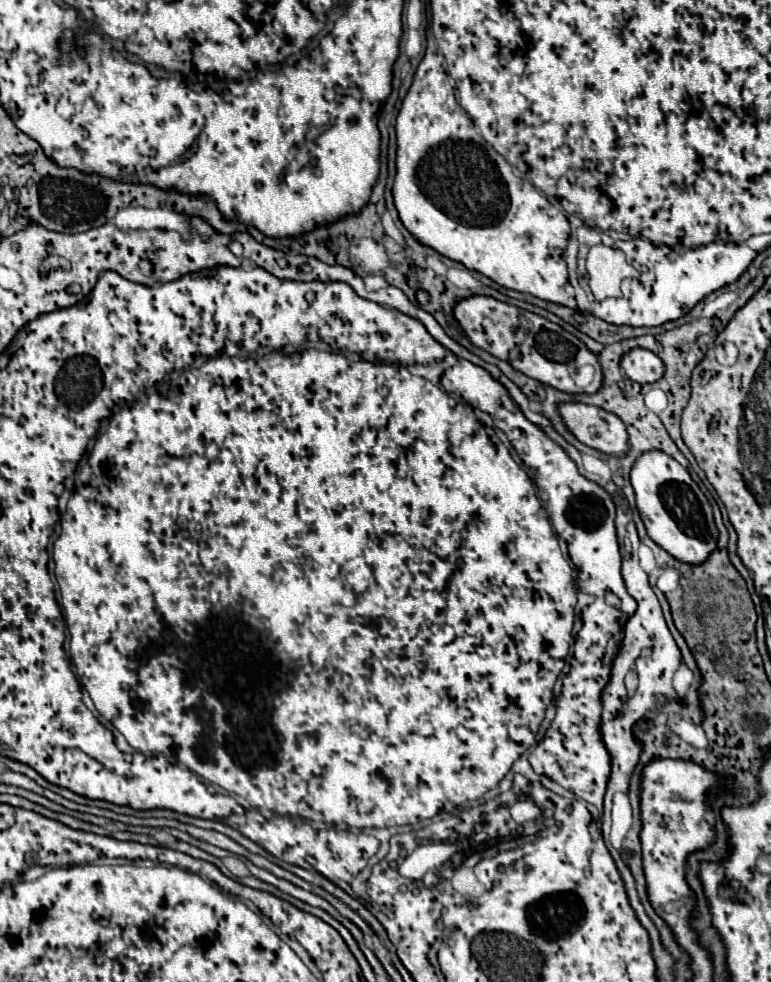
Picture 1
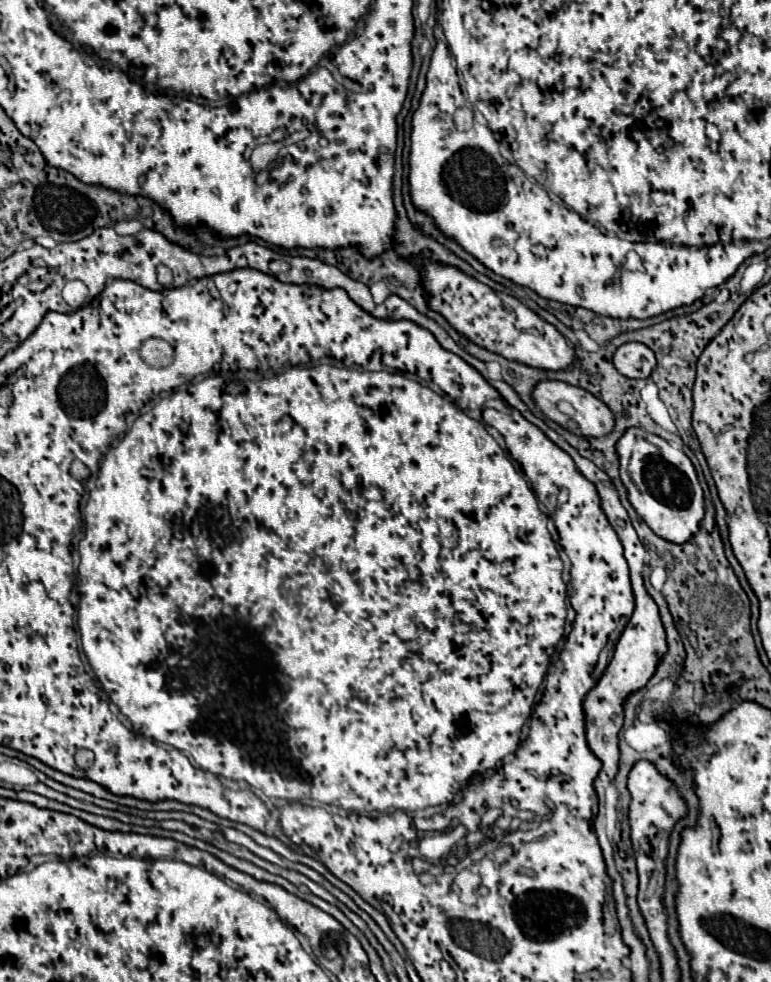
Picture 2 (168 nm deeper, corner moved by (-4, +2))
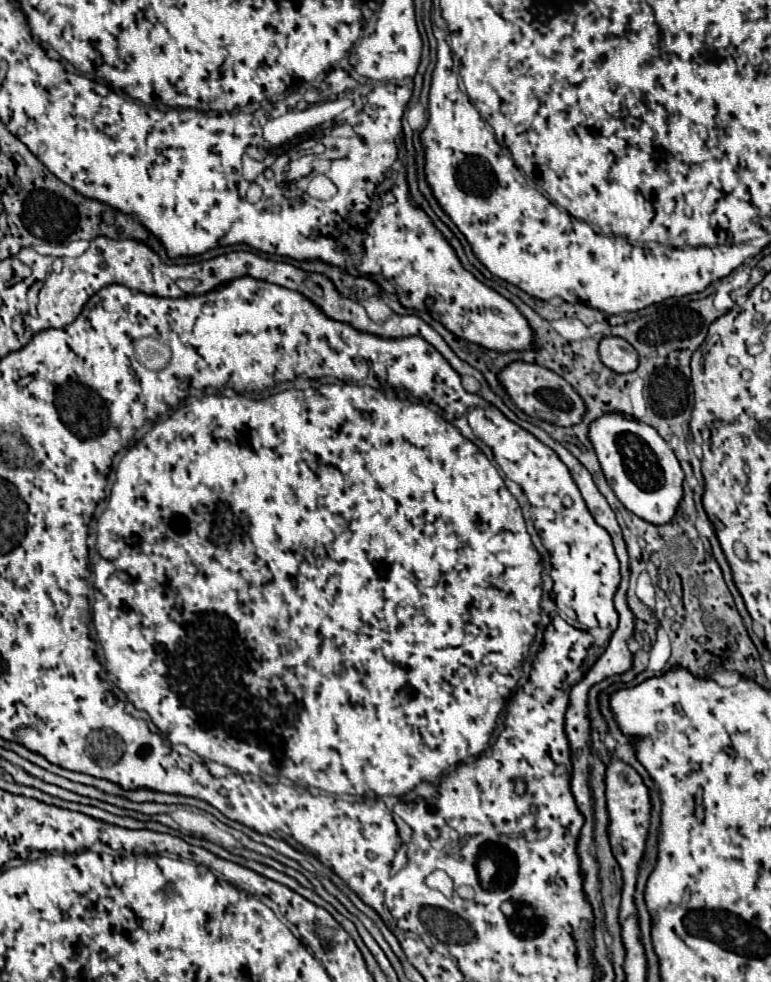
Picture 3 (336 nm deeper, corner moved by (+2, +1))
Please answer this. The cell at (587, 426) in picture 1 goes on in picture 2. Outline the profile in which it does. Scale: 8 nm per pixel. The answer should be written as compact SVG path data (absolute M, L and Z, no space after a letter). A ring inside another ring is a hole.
M561 380L537 382L533 388L533 402L547 418L551 418L553 422L557 422L559 426L563 426L565 430L577 436L595 436L595 438L605 436L607 432L611 432L615 422L611 416L611 410L599 398L595 398L591 392L579 386L571 386Z

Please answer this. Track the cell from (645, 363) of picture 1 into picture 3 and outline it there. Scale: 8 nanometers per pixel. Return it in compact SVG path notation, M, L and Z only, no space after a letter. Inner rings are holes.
M603 337L599 343L601 361L615 373L631 373L639 365L637 351L621 337Z

